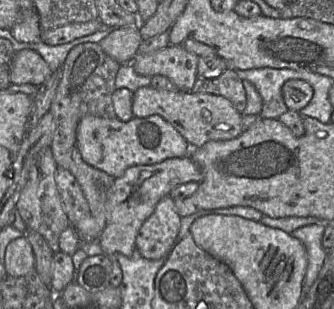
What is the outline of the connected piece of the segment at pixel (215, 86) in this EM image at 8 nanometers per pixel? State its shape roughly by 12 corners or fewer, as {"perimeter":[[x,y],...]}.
{"perimeter":[[232,67],[215,77],[198,76],[192,91],[220,95],[241,114],[243,79]]}

